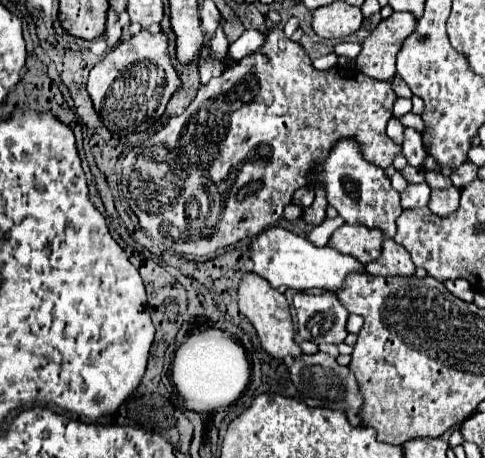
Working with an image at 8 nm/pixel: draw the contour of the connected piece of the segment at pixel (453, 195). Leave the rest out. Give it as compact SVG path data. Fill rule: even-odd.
M449 186L449 190L431 190L431 212L437 216L447 216L459 208L459 188Z

